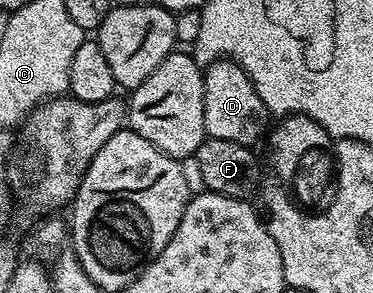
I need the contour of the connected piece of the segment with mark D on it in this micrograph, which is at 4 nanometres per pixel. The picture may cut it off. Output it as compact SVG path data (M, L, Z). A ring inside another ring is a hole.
M220 60L212 62L203 72L205 84L205 128L207 137L217 140L233 140L233 144L254 147L259 137L269 130L269 115L257 88L236 62Z

